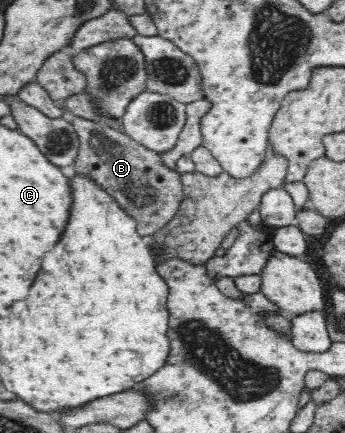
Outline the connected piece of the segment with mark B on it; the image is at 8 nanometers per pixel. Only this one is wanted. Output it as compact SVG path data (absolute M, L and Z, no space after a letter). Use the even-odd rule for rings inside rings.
M63 112L63 119L69 121L78 134L80 144L77 156L72 162L75 172L89 173L137 221L138 234L148 239L177 212L182 199L180 173L167 168L159 153L145 148L129 135L116 128L97 124Z

